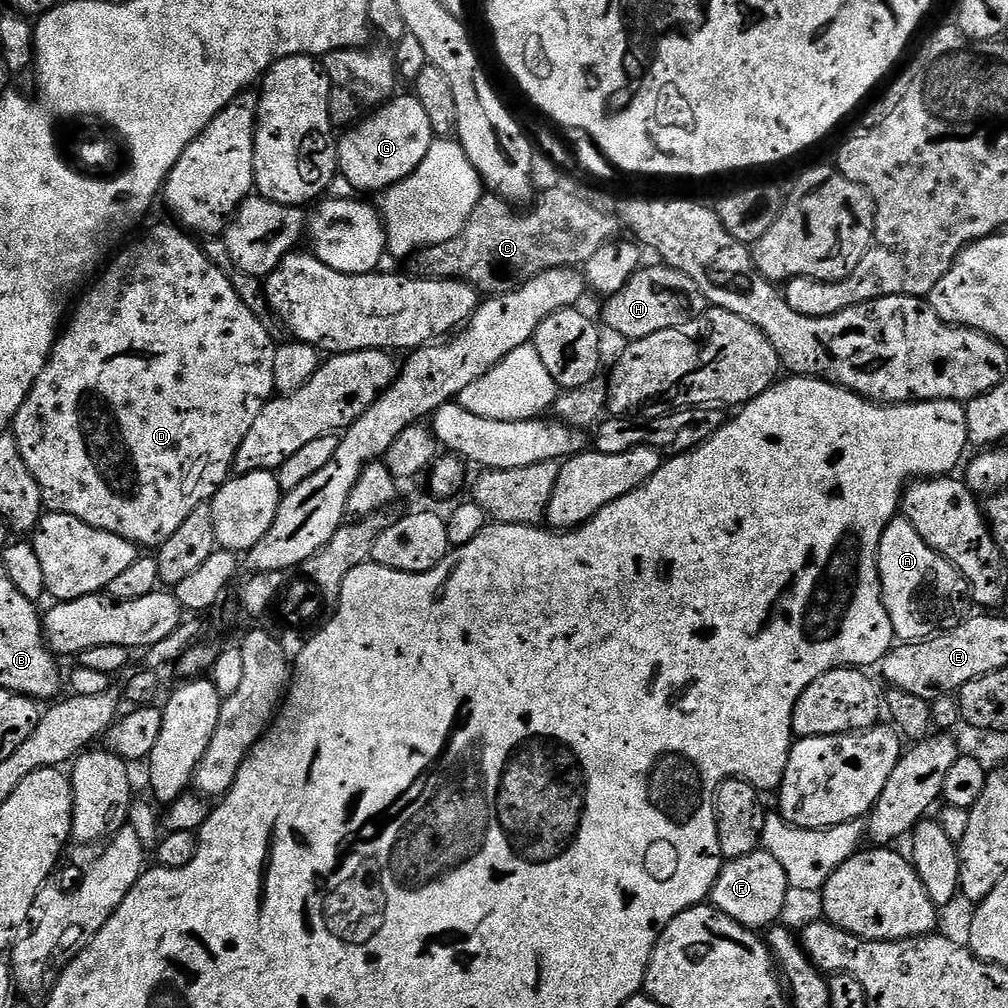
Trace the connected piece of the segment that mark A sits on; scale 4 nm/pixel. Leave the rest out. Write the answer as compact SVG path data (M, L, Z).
M902 514L897 515L890 526L886 526L886 534L882 534L878 566L886 614L890 614L892 631L900 642L919 642L937 635L948 611L959 606L960 595L963 597L966 592L955 566L945 556L926 546L926 542L922 542L922 534L918 534Z

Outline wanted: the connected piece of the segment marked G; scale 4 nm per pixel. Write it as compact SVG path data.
M414 94L394 96L347 132L349 133L342 136L337 145L339 173L352 187L377 194L411 176L429 153L436 136L426 110Z

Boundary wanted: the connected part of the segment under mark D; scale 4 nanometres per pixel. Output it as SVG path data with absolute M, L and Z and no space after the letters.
M169 224L158 225L149 236L142 237L129 248L121 247L111 257L112 265L110 260L103 269L104 277L102 272L95 281L97 284L84 297L79 297L80 305L77 306L76 313L75 308L71 313L72 321L70 316L66 327L59 333L42 374L38 374L26 402L22 402L10 425L10 430L18 442L18 450L22 450L22 462L30 466L30 474L34 474L34 482L38 482L42 490L44 507L48 512L70 514L86 522L86 526L118 534L118 538L126 538L131 544L144 550L159 549L166 542L166 538L170 538L170 534L174 534L174 530L178 530L178 526L182 526L182 522L190 518L190 513L195 508L209 503L217 490L230 479L238 446L242 446L242 438L250 434L254 418L262 414L262 406L273 399L276 392L276 344L271 334L264 329L265 321L255 316L246 306L246 302L238 298L231 275L227 271L224 273L217 261L209 260L207 251L203 247L199 248L187 231Z

